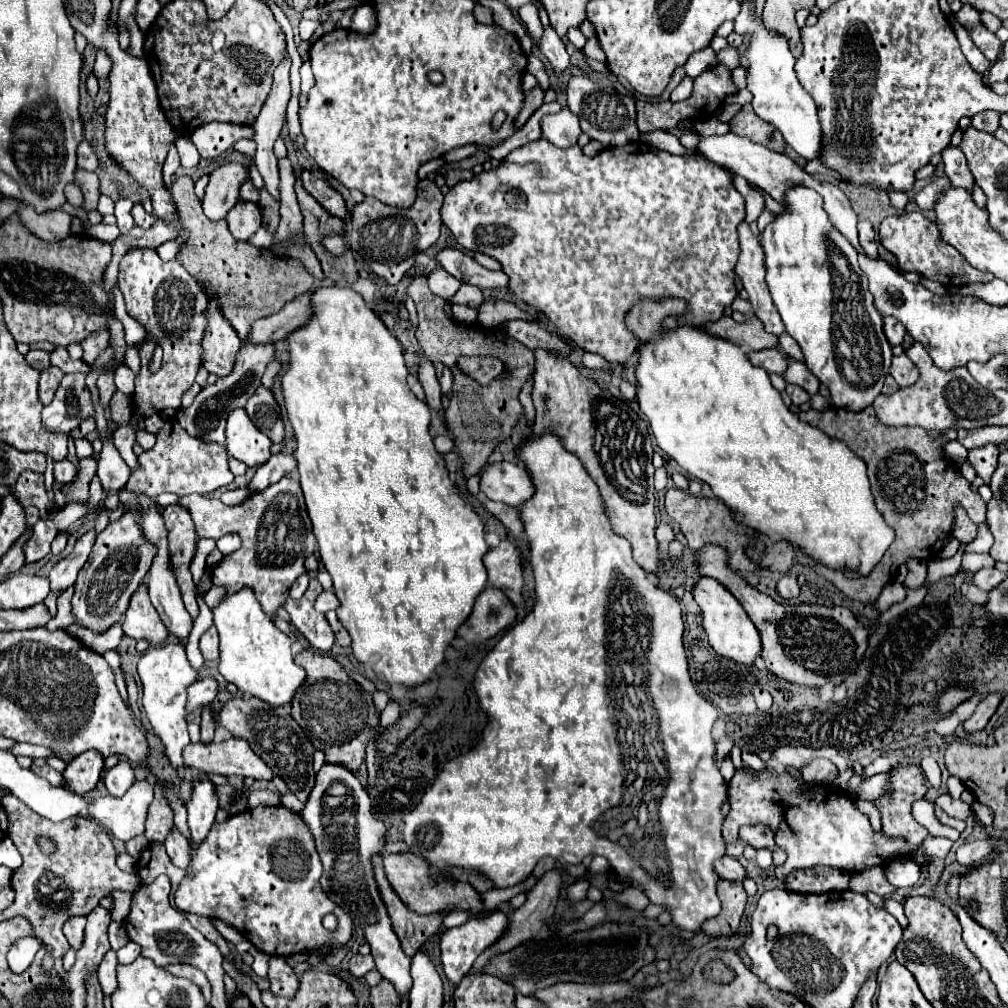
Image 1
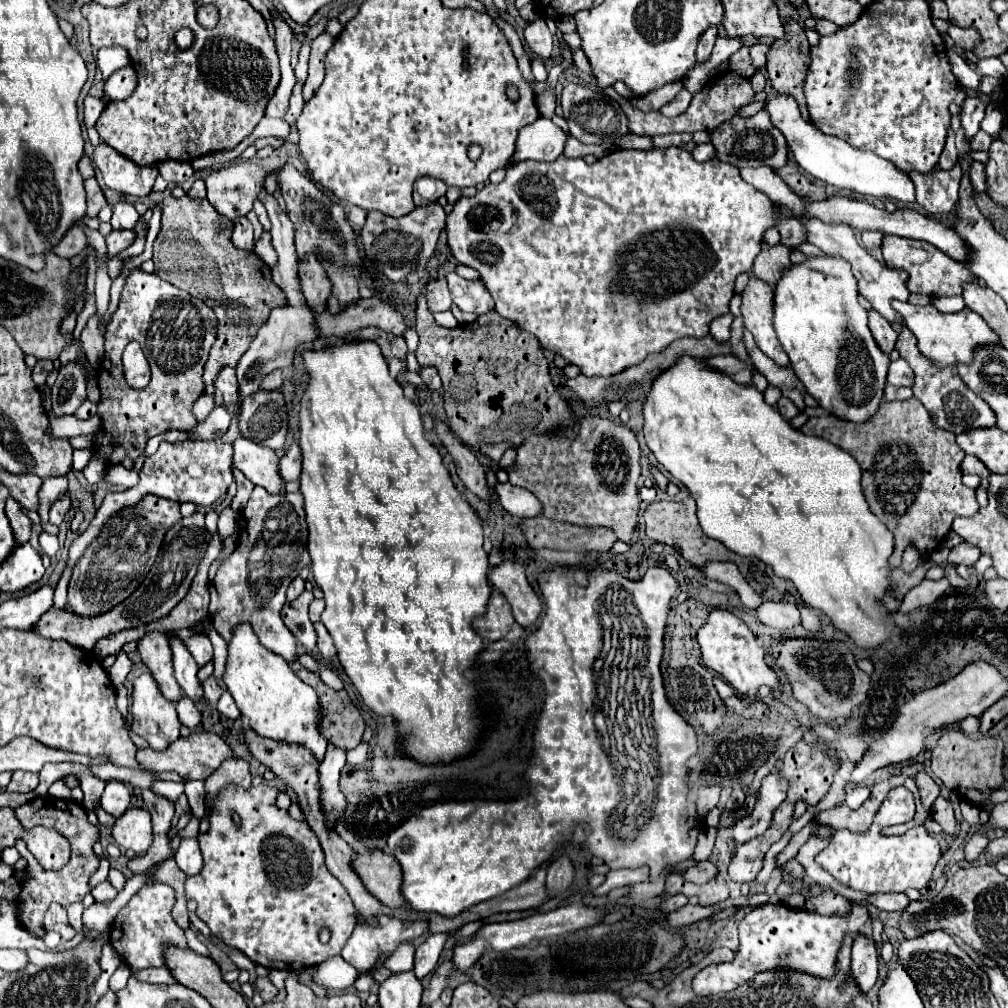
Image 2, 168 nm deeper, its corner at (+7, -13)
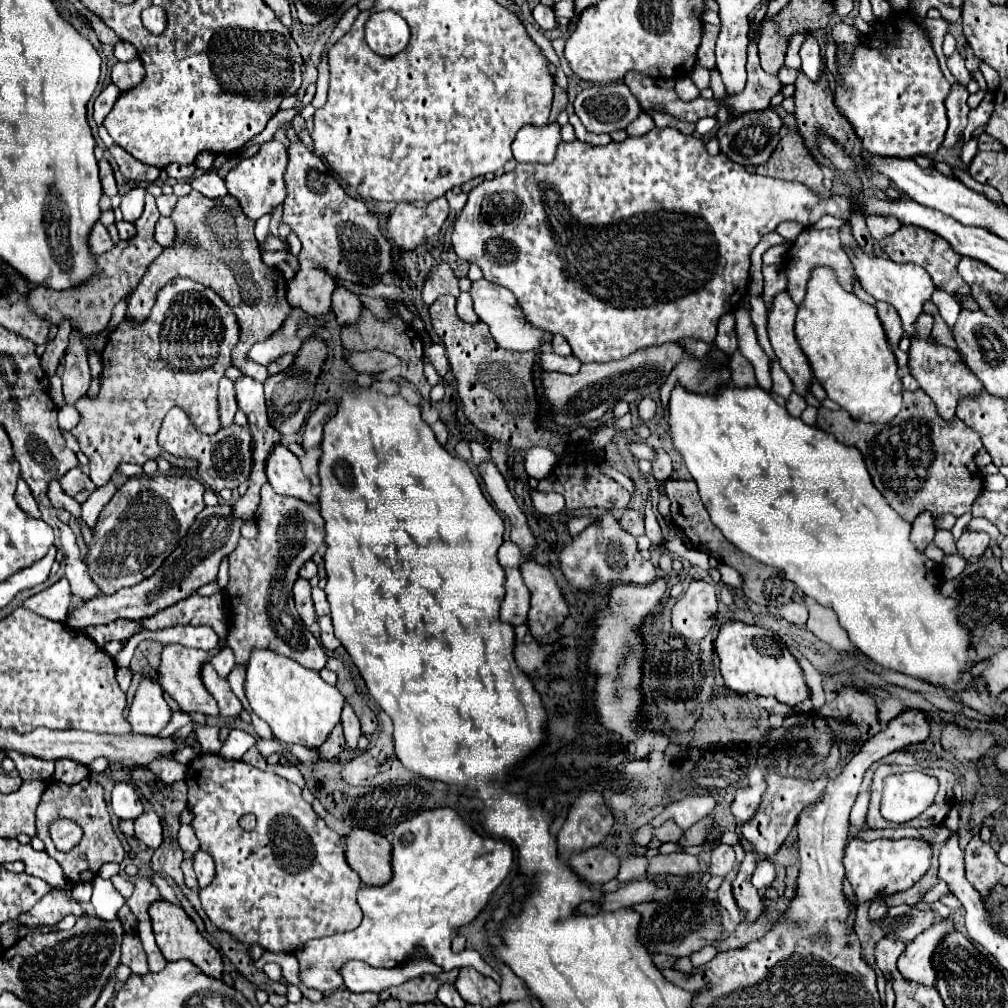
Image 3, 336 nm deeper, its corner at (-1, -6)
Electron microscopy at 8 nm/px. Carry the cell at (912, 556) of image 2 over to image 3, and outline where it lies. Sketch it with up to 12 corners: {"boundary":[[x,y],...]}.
{"boundary":[[922,513],[912,523],[912,541],[924,551],[936,527],[932,513]]}

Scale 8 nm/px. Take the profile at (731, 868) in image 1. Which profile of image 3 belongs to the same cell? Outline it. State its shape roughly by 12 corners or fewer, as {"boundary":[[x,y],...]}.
{"boundary":[[688,853],[654,855],[646,875],[696,875],[698,859]]}

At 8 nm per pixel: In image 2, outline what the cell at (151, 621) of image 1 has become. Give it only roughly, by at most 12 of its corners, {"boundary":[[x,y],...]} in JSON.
{"boundary":[[148,630],[138,652],[162,694],[180,700],[182,690],[172,676],[168,638]]}

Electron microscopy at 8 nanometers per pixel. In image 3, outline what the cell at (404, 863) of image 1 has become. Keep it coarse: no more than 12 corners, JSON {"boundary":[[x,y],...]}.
{"boundary":[[354,827],[346,861],[364,885],[392,877],[386,837]]}

